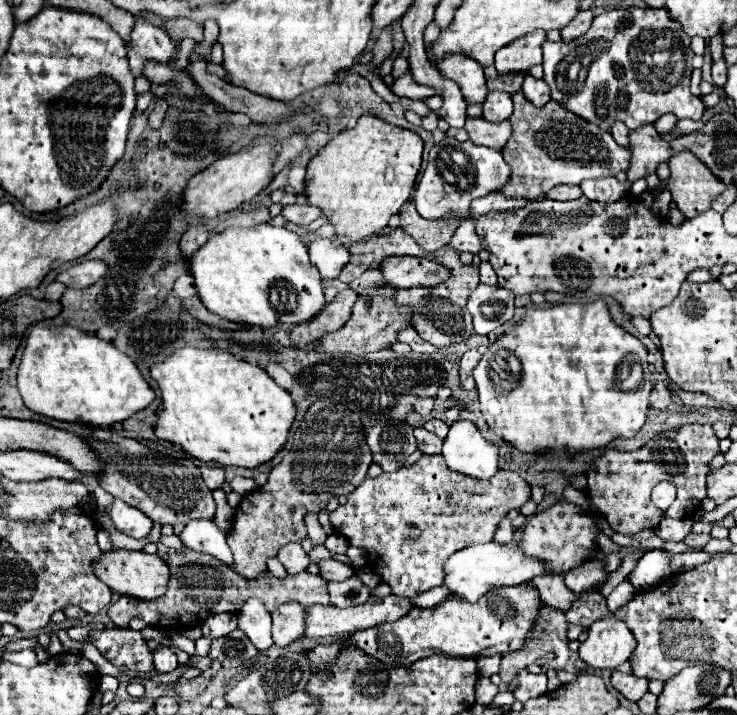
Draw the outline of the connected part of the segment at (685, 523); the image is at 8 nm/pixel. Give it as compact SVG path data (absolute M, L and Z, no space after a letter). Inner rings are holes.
M662 519L656 527L656 535L664 541L682 541L692 529L690 519Z

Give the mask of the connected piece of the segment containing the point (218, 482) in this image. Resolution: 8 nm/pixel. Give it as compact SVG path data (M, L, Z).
M202 465L202 477L204 477L204 481L206 481L206 485L214 491L214 489L218 489L218 487L222 487L222 483L224 483L224 469L222 467L218 467L218 465Z

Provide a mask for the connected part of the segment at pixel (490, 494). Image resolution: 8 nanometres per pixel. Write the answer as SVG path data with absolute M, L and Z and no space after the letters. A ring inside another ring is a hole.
M422 455L410 467L382 473L380 477L364 477L358 489L348 495L348 501L330 511L330 523L350 545L368 553L368 559L374 563L374 575L390 585L392 595L418 597L444 583L444 561L452 553L474 543L492 541L502 517L506 517L510 509L520 509L528 499L530 485L514 471L500 469L490 481L474 479L448 469L448 465L444 465L444 455ZM410 529L418 529L420 537L408 537Z

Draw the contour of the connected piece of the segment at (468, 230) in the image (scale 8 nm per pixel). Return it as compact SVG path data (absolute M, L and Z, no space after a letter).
M464 219L460 221L458 229L454 231L452 235L452 241L450 241L450 247L456 249L458 253L462 251L470 251L470 253L478 253L482 249L482 243L474 231L474 221L472 219Z

